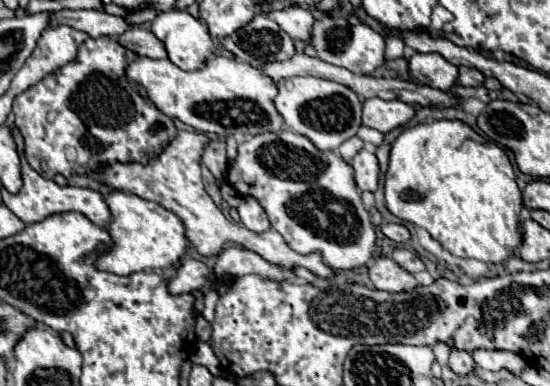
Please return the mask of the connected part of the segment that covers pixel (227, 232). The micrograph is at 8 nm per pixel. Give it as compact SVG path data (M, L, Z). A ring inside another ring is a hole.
M179 130L177 138L163 150L163 154L157 160L151 160L147 166L141 166L141 164L111 164L109 168L99 168L99 172L103 174L105 184L109 184L117 190L133 192L133 194L137 194L145 200L159 202L161 206L175 212L187 228L189 244L193 248L197 248L203 256L219 254L223 250L223 244L235 242L235 244L239 244L239 246L243 246L251 252L257 252L259 256L263 256L265 260L269 260L273 264L281 264L285 268L303 266L303 268L311 270L313 274L317 274L319 278L331 278L333 270L327 268L321 262L319 254L301 256L287 246L287 242L281 238L279 232L269 230L269 232L257 234L257 232L247 230L245 226L231 224L225 216L221 216L221 210L207 196L207 192L203 190L203 182L201 182L201 156L203 156L207 142L209 142L209 136L205 136L205 134Z

